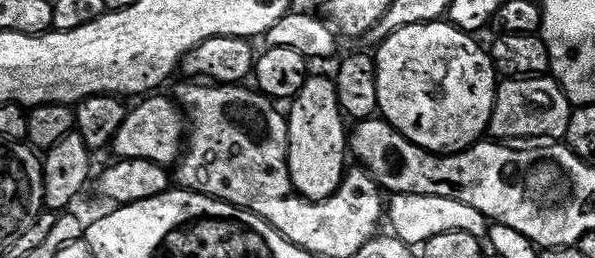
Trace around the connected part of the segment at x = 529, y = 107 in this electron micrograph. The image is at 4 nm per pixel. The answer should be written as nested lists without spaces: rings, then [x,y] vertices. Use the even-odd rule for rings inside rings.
[[[526,77],[524,79],[506,78],[497,88],[497,100],[491,113],[488,134],[497,141],[537,141],[540,135],[546,135],[546,140],[564,140],[567,125],[571,121],[574,104],[569,102],[561,84],[552,77]]]

